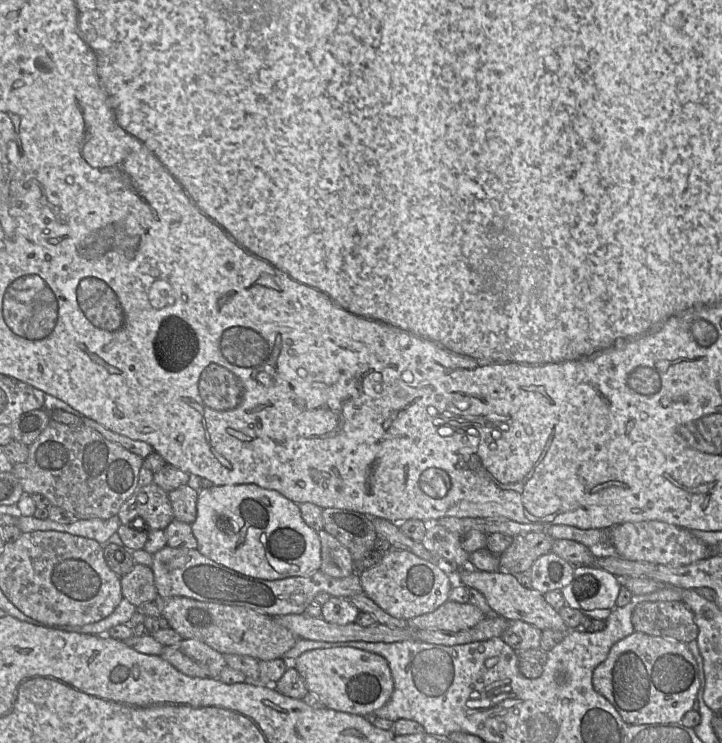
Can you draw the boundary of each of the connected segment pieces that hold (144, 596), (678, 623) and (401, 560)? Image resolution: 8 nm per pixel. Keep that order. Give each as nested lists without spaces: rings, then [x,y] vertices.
[[[135,563],[133,568],[120,578],[120,585],[123,598],[134,606],[155,601],[158,596],[151,568],[141,564]]]
[[[682,601],[642,602],[637,604],[630,616],[634,632],[666,640],[689,643],[697,638],[698,628],[692,611]]]
[[[389,548],[381,559],[364,570],[356,571],[362,594],[385,613],[399,620],[430,613],[447,601],[452,579],[436,565],[407,551]]]

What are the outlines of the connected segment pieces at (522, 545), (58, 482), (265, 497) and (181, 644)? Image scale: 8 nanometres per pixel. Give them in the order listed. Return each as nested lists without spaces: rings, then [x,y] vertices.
[[[546,531],[512,537],[510,545],[498,556],[498,571],[525,573],[538,557],[551,551],[552,544]]]
[[[51,420],[40,436],[29,445],[25,462],[13,466],[25,494],[42,494],[53,506],[68,512],[76,520],[102,519],[116,516],[122,504],[139,487],[138,477],[144,459],[121,445],[108,441],[84,424],[64,424]]]
[[[255,484],[201,488],[197,494],[196,511],[191,530],[197,541],[197,550],[218,564],[264,580],[308,576],[320,569],[321,544],[317,532],[303,521],[297,504],[275,490]]]
[[[182,639],[164,646],[159,655],[180,672],[191,677],[218,678],[226,666],[224,656],[196,639]]]

